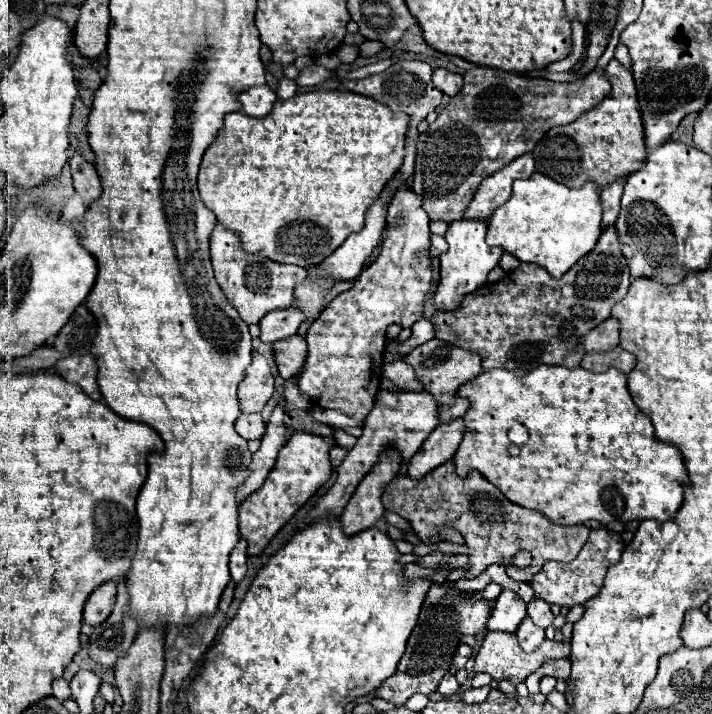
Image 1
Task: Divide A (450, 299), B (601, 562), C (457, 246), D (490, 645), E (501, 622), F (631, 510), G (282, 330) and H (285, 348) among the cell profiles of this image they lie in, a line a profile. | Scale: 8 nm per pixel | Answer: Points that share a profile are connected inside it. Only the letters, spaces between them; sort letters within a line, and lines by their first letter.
A C
B
D
E
F
G
H

